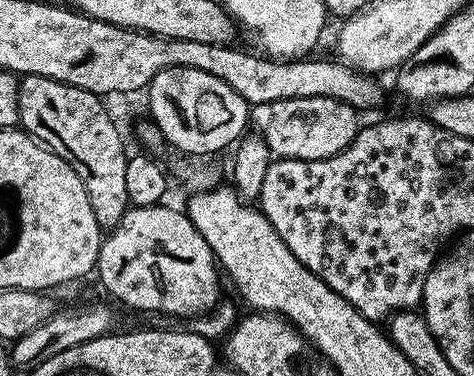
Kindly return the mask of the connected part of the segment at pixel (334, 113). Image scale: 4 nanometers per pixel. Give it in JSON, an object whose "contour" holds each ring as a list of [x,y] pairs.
{"contour":[[[310,96],[302,100],[274,100],[270,104],[251,107],[250,122],[255,133],[260,134],[276,158],[297,158],[298,160],[322,160],[342,152],[362,128],[361,115],[350,104],[326,96]]]}

